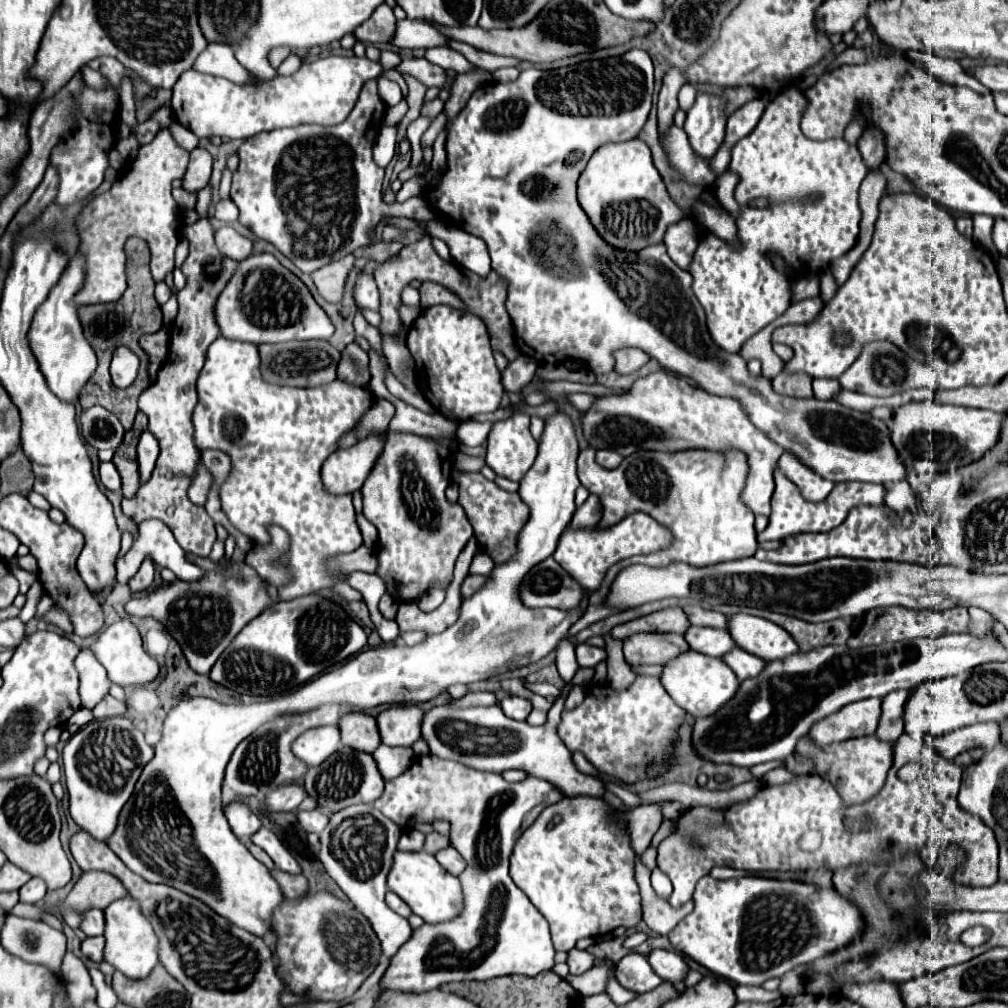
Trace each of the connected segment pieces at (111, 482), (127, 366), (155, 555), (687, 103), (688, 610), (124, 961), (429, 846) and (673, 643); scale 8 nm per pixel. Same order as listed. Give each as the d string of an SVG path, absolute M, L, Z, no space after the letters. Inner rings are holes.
M99 463L99 479L109 491L121 491L121 477L113 463Z
M117 347L113 353L113 361L111 361L113 385L119 389L129 387L137 377L137 369L139 369L137 355L131 353L127 347Z
M149 519L147 523L139 523L137 525L137 537L135 537L131 549L116 560L117 581L127 583L137 573L137 569L139 569L146 557L151 557L159 567L171 569L179 579L197 579L201 575L201 569L185 559L185 551L179 547L179 543L175 543L173 533L161 521L157 521L157 519Z
M687 83L685 87L681 87L681 91L679 91L679 105L681 105L681 109L687 113L689 111L689 107L693 105L693 99L697 97L697 93L693 91L693 87Z
M685 605L685 615L691 625L701 625L701 627L717 627L717 629L727 629L727 615L713 611L713 609L703 609L699 605Z
M131 897L119 899L111 903L105 909L105 955L103 959L113 965L117 971L131 979L143 979L151 973L151 969L159 963L159 953L157 953L157 935L147 921L147 917L141 913L139 903Z
M433 831L433 833L429 833L427 835L427 839L425 839L425 851L427 853L437 853L439 849L443 849L443 847L447 847L449 845L449 839L445 837L445 835L441 835L441 833L437 833L437 831Z
M631 635L623 643L629 665L665 665L685 651L689 645L681 635Z

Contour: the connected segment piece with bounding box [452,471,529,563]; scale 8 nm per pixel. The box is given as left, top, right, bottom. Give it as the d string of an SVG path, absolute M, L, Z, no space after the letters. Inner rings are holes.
M454 471L452 480L458 485L459 498L457 503L465 509L473 529L475 539L479 543L479 549L487 553L495 563L509 561L517 551L517 535L521 533L521 527L525 525L525 519L529 519L529 507L521 501L517 493L503 491L493 481L487 481L480 472ZM471 487L479 487L477 495L471 493Z

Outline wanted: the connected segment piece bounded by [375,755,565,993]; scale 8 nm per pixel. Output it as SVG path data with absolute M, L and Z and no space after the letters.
M431 755L417 757L403 775L385 783L385 793L375 801L375 807L385 817L393 819L399 827L447 819L451 823L451 845L461 853L467 867L459 875L459 883L465 893L465 909L461 911L461 915L457 915L457 919L451 919L449 923L427 923L417 927L409 943L403 943L401 951L393 955L387 973L379 983L381 989L423 993L437 989L441 983L449 981L485 981L503 975L535 977L545 969L553 969L555 949L551 943L549 925L543 915L539 915L539 911L531 905L527 895L521 893L509 877L509 855L521 833L531 826L546 807L561 801L563 797L565 795L561 795L557 787L537 777L527 777L519 783L507 783L497 773L473 771L461 763L443 761Z

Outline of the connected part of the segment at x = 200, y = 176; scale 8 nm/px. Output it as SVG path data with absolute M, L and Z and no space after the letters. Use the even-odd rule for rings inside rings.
M193 149L190 152L187 173L183 177L183 189L189 193L199 193L211 177L211 155L205 149Z

